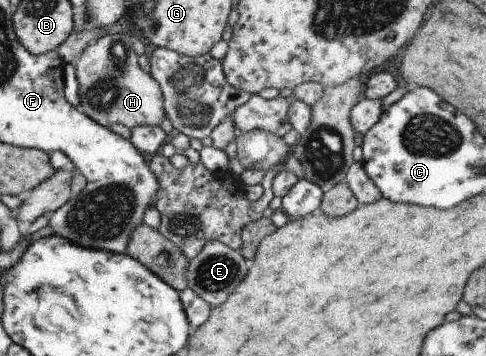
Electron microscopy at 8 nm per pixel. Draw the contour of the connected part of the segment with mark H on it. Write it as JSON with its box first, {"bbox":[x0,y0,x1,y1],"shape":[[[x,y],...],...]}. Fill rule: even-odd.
{"bbox":[74,32,168,130],"shape":[[[120,32],[106,34],[89,43],[74,62],[79,85],[79,107],[104,127],[121,124],[132,130],[136,126],[159,126],[168,116],[162,86],[138,64],[134,41],[135,35]]]}

